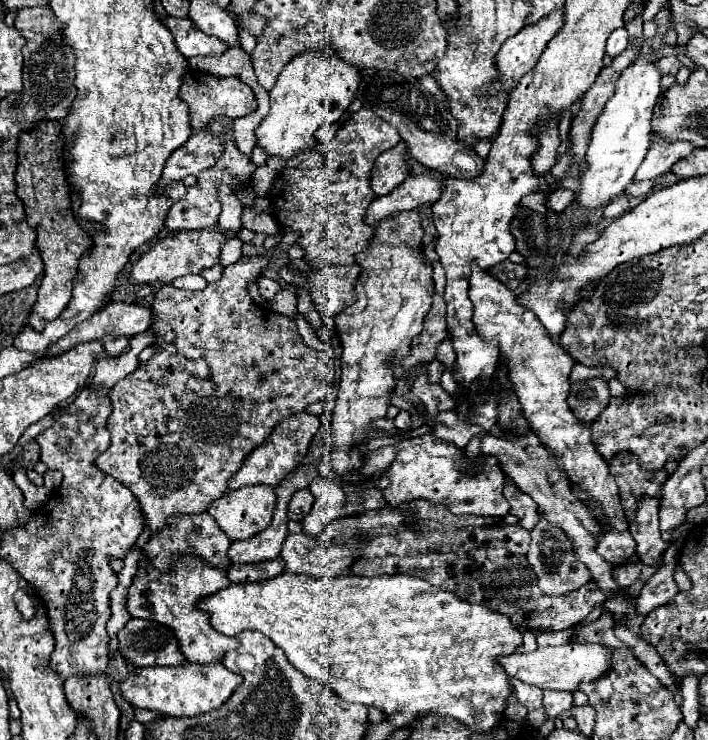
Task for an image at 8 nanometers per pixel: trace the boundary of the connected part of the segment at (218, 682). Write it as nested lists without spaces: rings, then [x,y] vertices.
[[[183,663],[177,667],[143,667],[135,669],[121,685],[119,691],[131,707],[155,711],[163,717],[195,717],[209,713],[213,709],[219,709],[235,691],[235,687],[241,683],[239,675],[229,671],[221,663],[213,665],[195,665],[195,663]]]

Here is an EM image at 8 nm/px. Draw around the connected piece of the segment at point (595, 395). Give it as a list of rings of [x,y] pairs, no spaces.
[[[595,377],[595,379],[573,383],[567,401],[571,403],[575,415],[583,419],[587,425],[591,425],[599,417],[599,413],[609,405],[609,399],[611,393],[607,381]]]

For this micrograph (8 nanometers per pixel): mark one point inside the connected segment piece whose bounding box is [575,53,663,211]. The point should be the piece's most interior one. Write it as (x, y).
(620, 140)

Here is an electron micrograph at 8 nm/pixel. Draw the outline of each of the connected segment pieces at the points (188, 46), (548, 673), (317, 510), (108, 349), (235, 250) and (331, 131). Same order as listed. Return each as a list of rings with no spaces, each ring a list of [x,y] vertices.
[[[165,17],[163,25],[175,37],[177,51],[185,59],[195,57],[195,55],[221,55],[227,51],[227,47],[223,47],[223,43],[219,43],[219,39],[199,31],[199,27],[195,27],[195,23],[187,17],[185,19]]]
[[[565,643],[559,647],[539,647],[525,655],[505,655],[499,657],[497,663],[505,669],[507,677],[517,677],[527,685],[535,685],[539,689],[575,691],[579,683],[591,683],[607,671],[607,655],[611,655],[611,651],[607,651],[607,647],[599,647],[597,643]]]
[[[315,477],[315,481],[311,481],[309,485],[309,491],[313,493],[315,503],[307,515],[309,519],[301,521],[301,529],[305,535],[315,537],[323,533],[327,525],[339,517],[341,509],[345,507],[345,493],[339,483],[327,477]]]
[[[107,335],[107,339],[101,339],[101,343],[103,343],[103,351],[105,351],[107,355],[117,357],[117,355],[121,355],[123,349],[129,345],[129,339],[127,339],[127,337],[115,339],[115,337],[109,337],[109,335]]]
[[[237,237],[229,239],[229,241],[227,241],[227,243],[221,247],[219,263],[221,263],[223,267],[227,267],[227,265],[231,265],[231,263],[239,261],[239,257],[243,255],[243,253],[241,253],[241,249],[243,249],[243,243],[241,243]]]
[[[325,123],[325,125],[321,125],[317,129],[317,141],[323,143],[323,145],[327,145],[335,137],[337,129],[339,129],[339,123]]]

